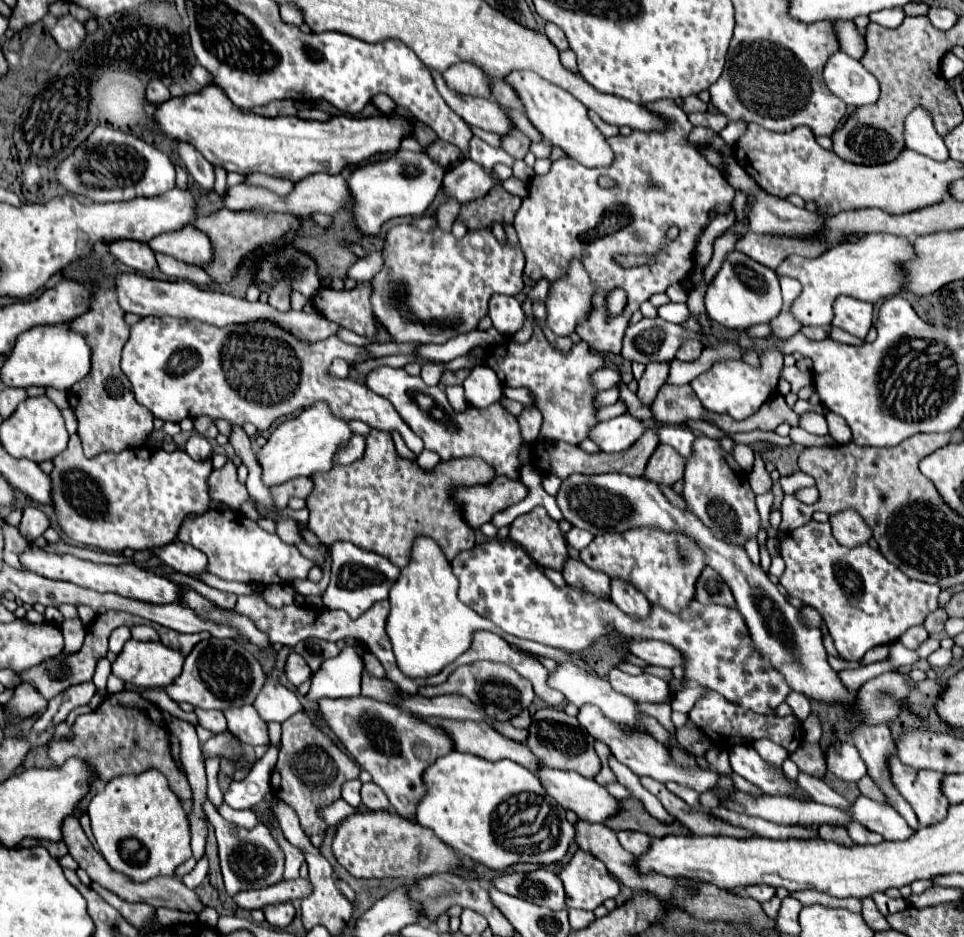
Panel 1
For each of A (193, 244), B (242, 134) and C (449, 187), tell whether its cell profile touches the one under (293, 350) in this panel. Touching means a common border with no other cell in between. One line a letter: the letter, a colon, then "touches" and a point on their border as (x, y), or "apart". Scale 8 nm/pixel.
A: apart
B: apart
C: apart

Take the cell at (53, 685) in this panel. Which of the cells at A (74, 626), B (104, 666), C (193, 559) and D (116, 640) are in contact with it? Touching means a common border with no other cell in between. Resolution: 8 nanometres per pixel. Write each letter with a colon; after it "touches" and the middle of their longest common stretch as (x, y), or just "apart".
A: touches (80, 647)
B: touches (95, 666)
C: apart
D: touches (113, 630)

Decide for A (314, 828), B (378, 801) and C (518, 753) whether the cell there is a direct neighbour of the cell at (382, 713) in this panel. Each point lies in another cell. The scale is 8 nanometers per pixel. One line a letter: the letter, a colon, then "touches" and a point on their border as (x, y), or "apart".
A: touches (354, 760)
B: touches (384, 793)
C: touches (444, 730)

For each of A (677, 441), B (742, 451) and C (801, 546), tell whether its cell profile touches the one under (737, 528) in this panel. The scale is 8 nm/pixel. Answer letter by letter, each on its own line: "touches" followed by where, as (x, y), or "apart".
A: touches (692, 448)
B: touches (738, 463)
C: apart

